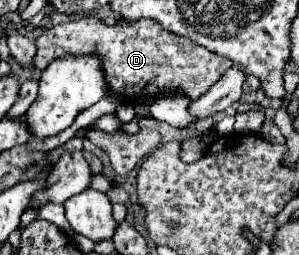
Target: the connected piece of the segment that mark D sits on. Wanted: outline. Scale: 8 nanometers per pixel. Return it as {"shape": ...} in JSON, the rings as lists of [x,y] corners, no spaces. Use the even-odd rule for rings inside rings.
{"shape":[[[81,17],[47,29],[37,39],[37,47],[39,51],[35,67],[39,71],[43,71],[51,61],[63,55],[95,53],[101,59],[107,89],[115,93],[125,105],[133,105],[143,99],[155,99],[157,95],[173,91],[181,91],[191,101],[195,101],[231,65],[227,57],[211,53],[209,49],[193,43],[185,35],[175,35],[171,31],[165,31],[153,19],[139,19],[133,23],[119,19],[113,27],[109,27],[95,17]]]}

